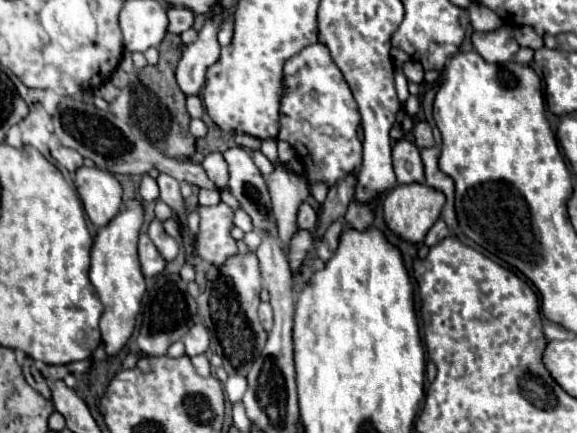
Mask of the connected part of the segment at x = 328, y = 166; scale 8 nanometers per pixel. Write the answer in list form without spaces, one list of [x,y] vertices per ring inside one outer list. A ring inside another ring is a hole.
[[[320,42],[310,44],[308,48],[300,50],[284,64],[284,92],[280,98],[280,128],[278,140],[284,140],[294,146],[300,160],[304,160],[304,170],[310,182],[324,180],[328,186],[342,180],[348,172],[358,170],[362,166],[362,142],[358,140],[358,104],[340,72],[336,68],[332,56],[328,56],[328,48]]]

